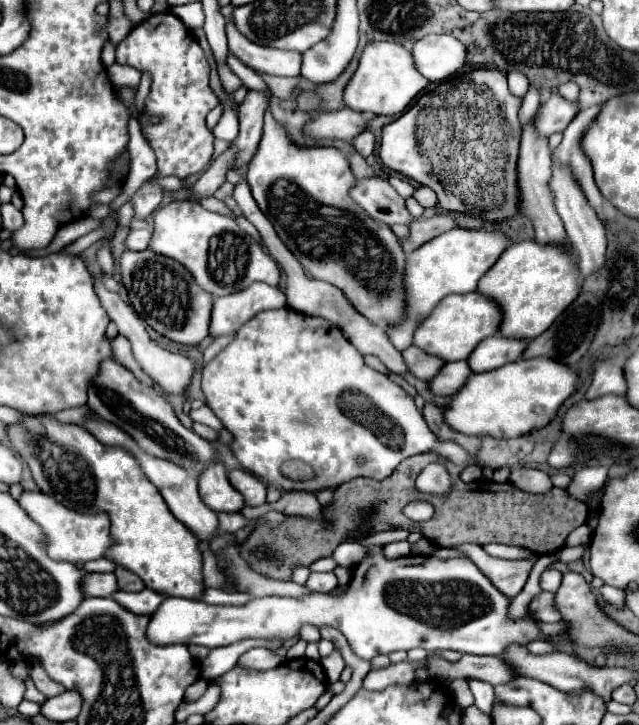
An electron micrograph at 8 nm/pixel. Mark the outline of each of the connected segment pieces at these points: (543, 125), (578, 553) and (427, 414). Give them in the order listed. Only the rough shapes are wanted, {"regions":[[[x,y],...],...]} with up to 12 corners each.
{"regions":[[[558,93],[540,105],[534,129],[540,137],[564,131],[578,103]],[[586,545],[564,547],[560,553],[560,561],[576,561],[588,549]],[[436,403],[422,409],[426,423],[446,423],[444,409]]]}

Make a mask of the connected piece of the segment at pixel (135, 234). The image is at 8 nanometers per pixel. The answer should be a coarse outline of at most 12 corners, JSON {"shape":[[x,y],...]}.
{"shape":[[146,229],[132,231],[126,239],[128,249],[148,249],[152,233]]}

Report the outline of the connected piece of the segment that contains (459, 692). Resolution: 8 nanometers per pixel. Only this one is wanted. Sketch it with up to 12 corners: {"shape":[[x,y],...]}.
{"shape":[[466,680],[450,684],[454,702],[461,709],[474,704]]}

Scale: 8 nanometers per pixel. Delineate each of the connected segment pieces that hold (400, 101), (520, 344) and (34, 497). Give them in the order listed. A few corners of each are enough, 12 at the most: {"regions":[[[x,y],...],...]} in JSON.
{"regions":[[[398,43],[366,45],[344,91],[354,111],[400,115],[430,81]],[[494,335],[468,359],[474,373],[520,359],[524,339]],[[42,491],[20,507],[48,535],[56,561],[104,559],[104,513],[82,515]]]}

